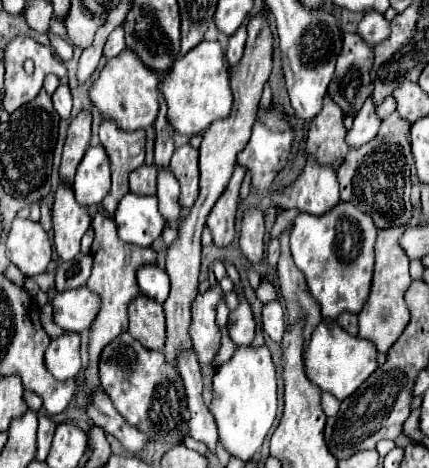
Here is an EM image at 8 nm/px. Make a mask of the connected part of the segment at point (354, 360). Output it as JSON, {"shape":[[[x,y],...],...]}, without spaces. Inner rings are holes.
{"shape":[[[324,319],[314,329],[304,359],[306,359],[306,375],[310,377],[310,381],[322,391],[332,393],[340,401],[352,395],[370,377],[370,373],[378,369],[378,349],[374,347],[374,343],[370,343],[368,339],[352,337],[336,321],[326,323]]]}

